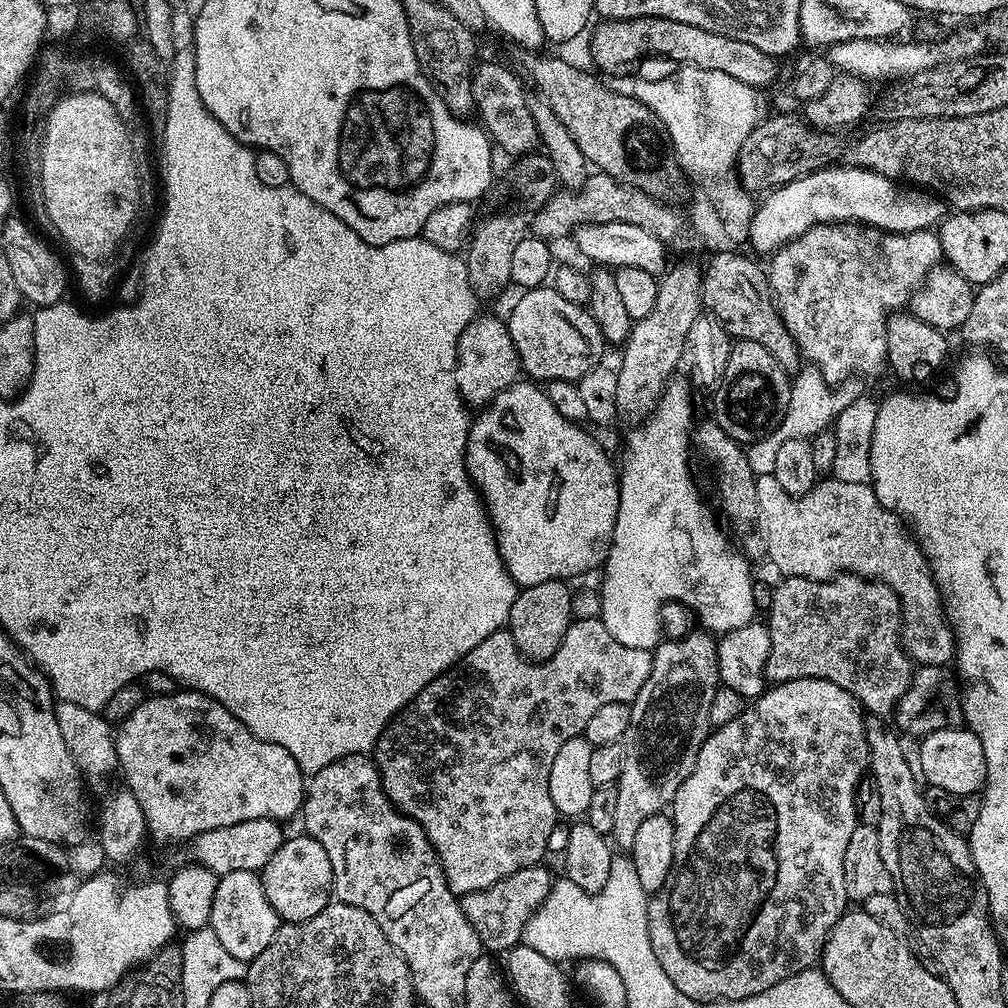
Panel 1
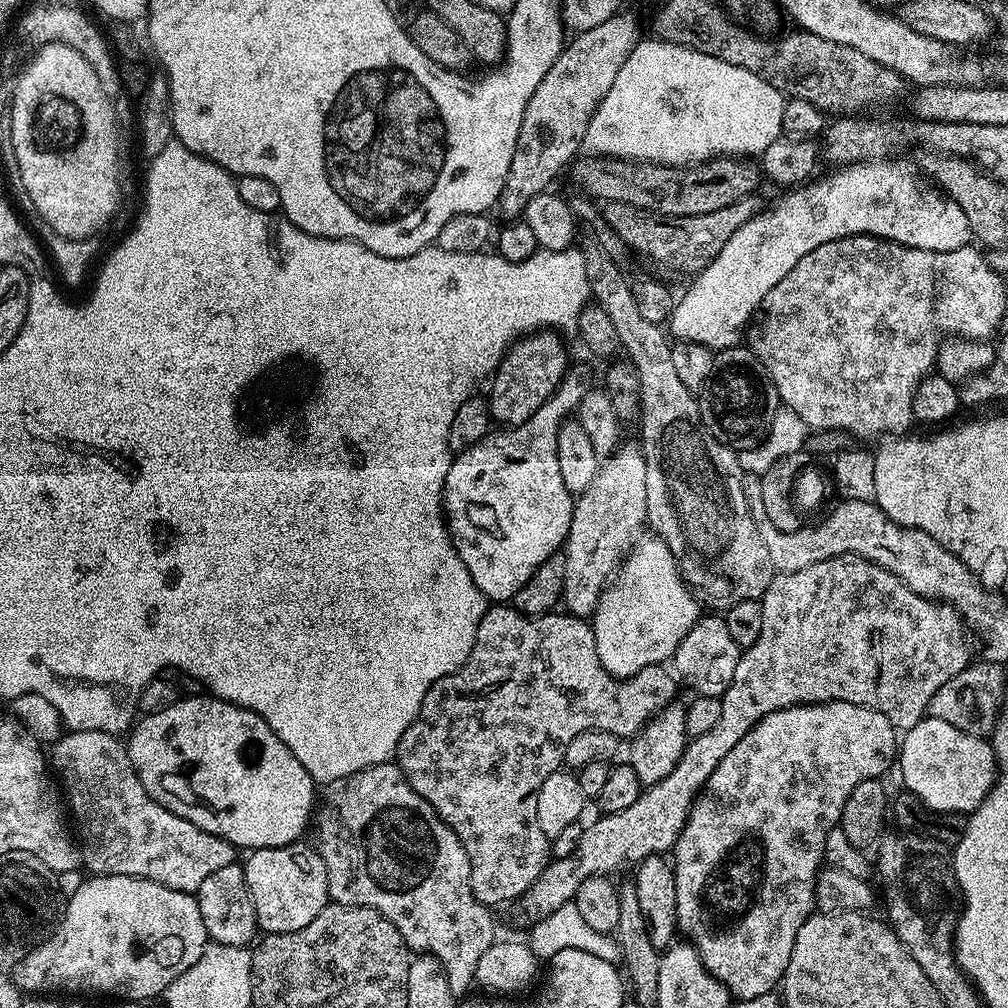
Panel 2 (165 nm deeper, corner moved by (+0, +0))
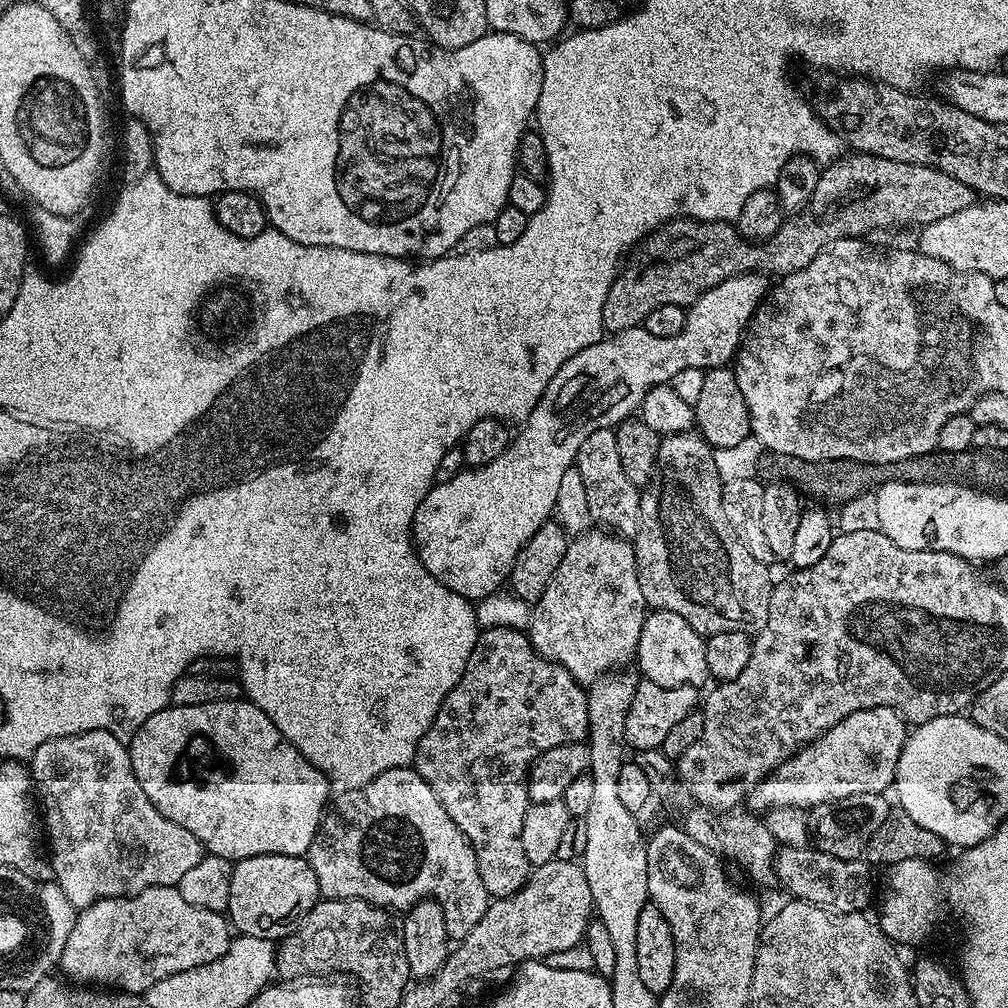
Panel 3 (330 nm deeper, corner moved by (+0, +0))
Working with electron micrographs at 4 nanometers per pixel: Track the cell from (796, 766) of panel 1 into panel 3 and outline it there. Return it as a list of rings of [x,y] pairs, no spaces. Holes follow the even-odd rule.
[[[867,708],[858,710],[842,722],[826,730],[812,743],[804,745],[788,760],[776,767],[771,776],[767,776],[761,784],[757,784],[746,797],[746,804],[753,813],[764,814],[770,808],[803,808],[811,810],[819,804],[829,804],[842,798],[850,798],[850,794],[884,794],[893,787],[896,779],[898,758],[902,754],[902,746],[909,729],[903,716],[894,708]]]

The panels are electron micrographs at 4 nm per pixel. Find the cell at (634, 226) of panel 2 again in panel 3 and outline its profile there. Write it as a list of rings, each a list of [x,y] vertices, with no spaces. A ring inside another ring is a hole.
[[[851,154],[829,163],[821,171],[814,194],[808,203],[791,218],[785,219],[781,228],[763,242],[752,243],[737,231],[737,225],[727,220],[670,220],[663,228],[652,233],[643,241],[644,256],[653,260],[653,264],[640,264],[637,268],[625,267],[617,275],[610,286],[610,294],[606,306],[602,306],[602,318],[605,329],[615,334],[622,330],[639,328],[644,323],[646,314],[658,306],[673,304],[687,309],[706,290],[718,286],[726,278],[737,276],[740,272],[753,270],[761,274],[787,274],[802,270],[802,266],[810,266],[814,257],[830,242],[838,242],[842,238],[867,237],[875,228],[888,228],[891,224],[908,224],[912,221],[926,225],[938,218],[946,218],[946,214],[958,214],[958,210],[966,210],[966,206],[974,203],[972,188],[963,184],[942,169],[930,164],[911,164],[898,162],[881,156],[867,154]]]

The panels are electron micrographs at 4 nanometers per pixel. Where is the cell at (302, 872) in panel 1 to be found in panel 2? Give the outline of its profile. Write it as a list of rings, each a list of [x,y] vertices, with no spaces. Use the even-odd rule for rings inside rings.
[[[304,842],[258,848],[247,853],[248,861],[242,867],[246,878],[246,890],[250,890],[250,902],[254,902],[256,927],[261,933],[293,932],[302,930],[322,914],[322,910],[330,903],[328,898],[328,879],[326,878],[326,862],[316,853],[315,847],[304,845]]]

